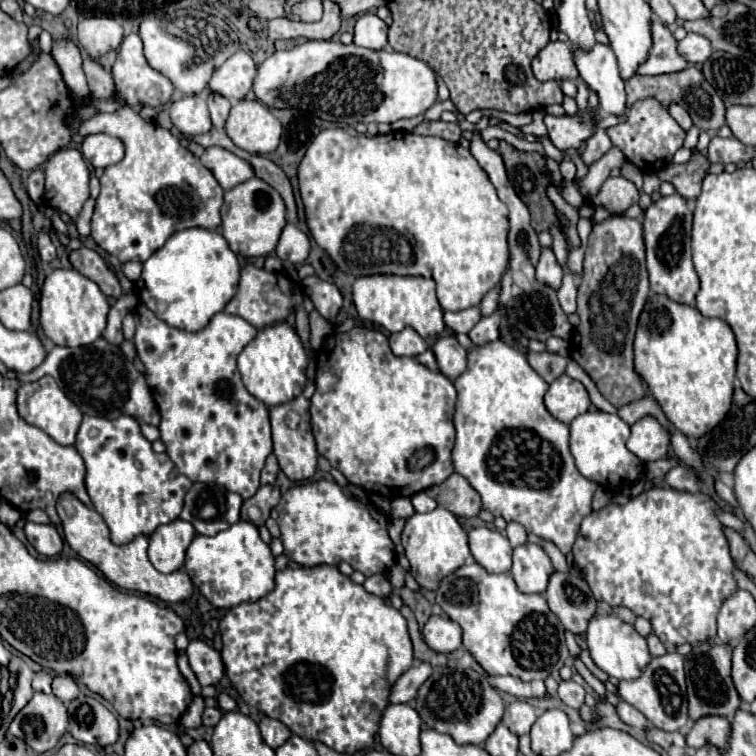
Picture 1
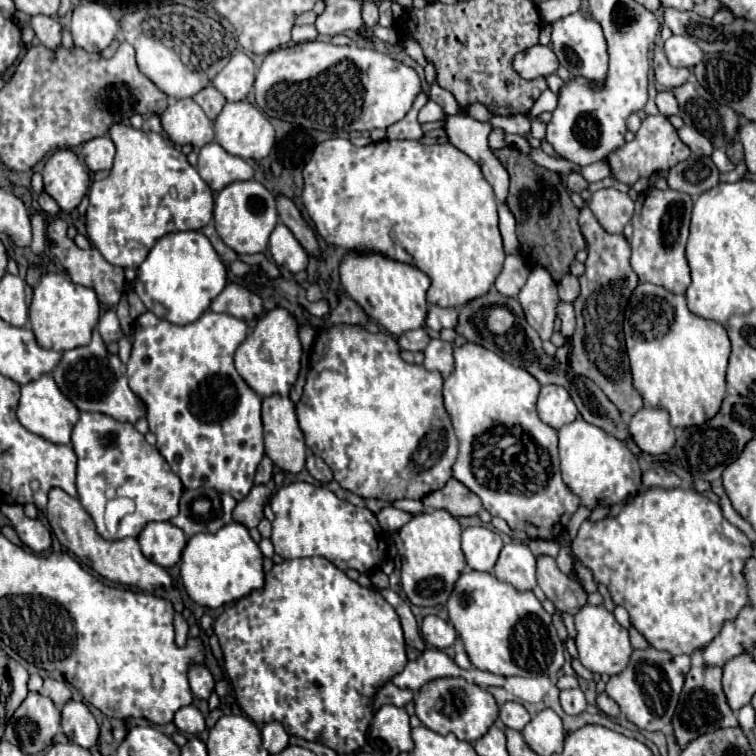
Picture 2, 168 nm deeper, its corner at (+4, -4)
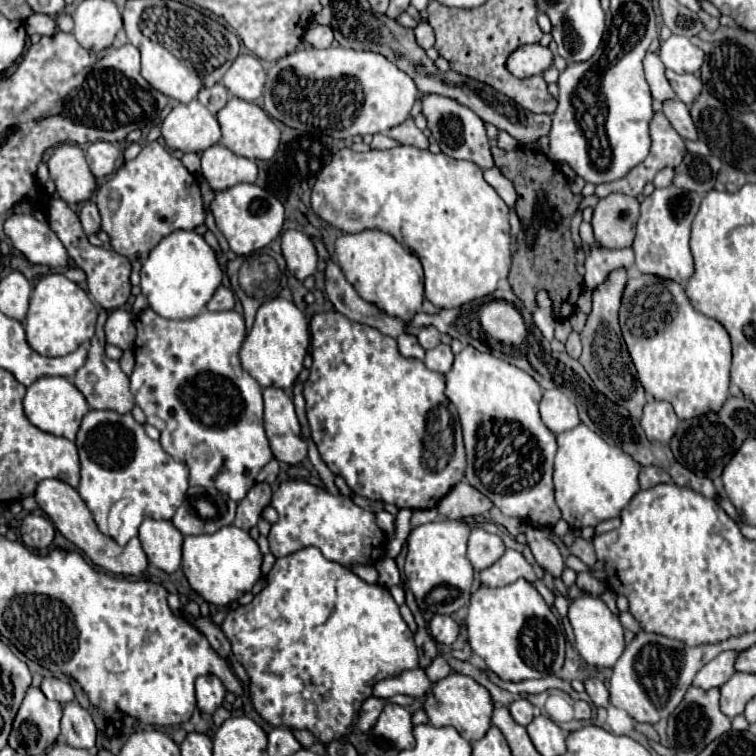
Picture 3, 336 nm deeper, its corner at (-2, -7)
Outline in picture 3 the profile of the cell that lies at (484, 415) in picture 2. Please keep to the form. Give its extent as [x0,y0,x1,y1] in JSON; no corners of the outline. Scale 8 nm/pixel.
[446,345,560,529]

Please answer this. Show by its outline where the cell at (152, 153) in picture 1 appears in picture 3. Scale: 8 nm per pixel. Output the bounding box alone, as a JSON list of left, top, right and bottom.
[96,141,208,263]

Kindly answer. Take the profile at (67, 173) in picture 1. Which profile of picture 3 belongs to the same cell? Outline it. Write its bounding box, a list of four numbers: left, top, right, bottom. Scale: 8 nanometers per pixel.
[50,143,96,207]

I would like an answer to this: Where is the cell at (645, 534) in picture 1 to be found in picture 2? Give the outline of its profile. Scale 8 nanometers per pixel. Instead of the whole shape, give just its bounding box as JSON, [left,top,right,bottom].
[574,488,754,654]

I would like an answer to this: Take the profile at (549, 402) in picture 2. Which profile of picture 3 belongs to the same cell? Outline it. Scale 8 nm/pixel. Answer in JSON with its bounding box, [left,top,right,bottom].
[540,391,580,433]

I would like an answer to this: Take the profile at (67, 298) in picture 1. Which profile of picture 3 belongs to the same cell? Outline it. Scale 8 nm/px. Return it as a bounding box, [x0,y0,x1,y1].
[24,273,98,357]

